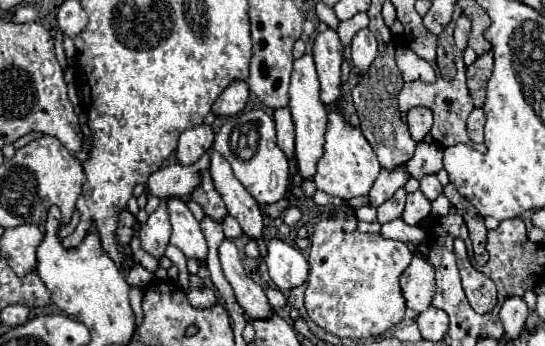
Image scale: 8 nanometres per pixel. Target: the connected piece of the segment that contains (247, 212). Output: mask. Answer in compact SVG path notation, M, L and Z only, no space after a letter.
M211 150L209 170L211 170L211 178L215 182L215 188L221 194L229 214L239 220L243 234L247 234L251 240L255 240L259 244L261 258L265 258L267 242L263 238L263 214L261 214L257 202L253 200L253 196L249 196L249 192L243 188L243 184L233 176L231 164L215 150Z

